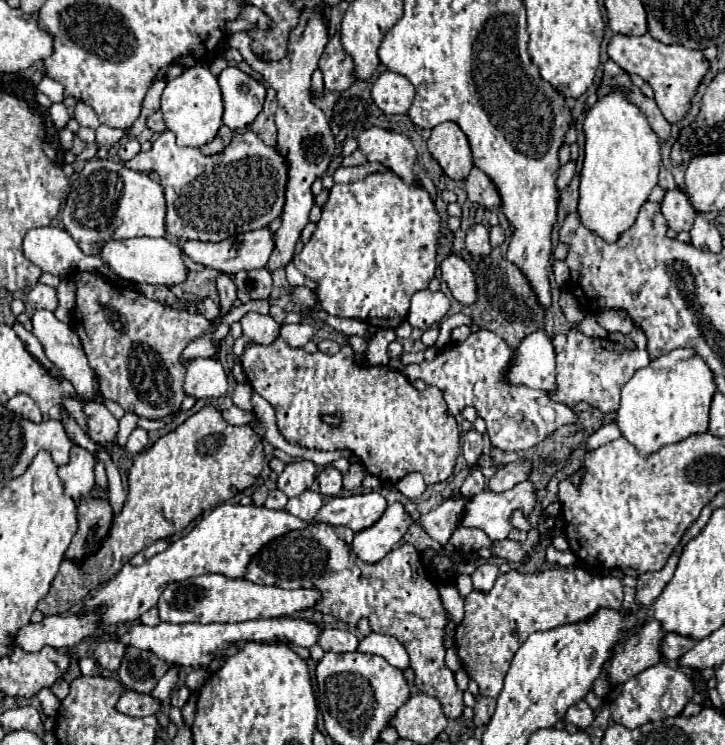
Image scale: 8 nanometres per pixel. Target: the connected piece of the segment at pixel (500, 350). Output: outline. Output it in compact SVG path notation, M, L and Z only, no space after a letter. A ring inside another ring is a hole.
M478 330L472 332L464 342L450 342L448 346L444 346L434 360L408 364L402 372L408 380L420 378L430 386L440 388L446 398L448 412L454 416L460 414L466 406L476 408L478 416L488 426L492 446L518 452L532 448L534 444L550 436L556 428L572 424L578 418L568 406L554 402L546 390L532 390L528 386L508 382L512 358L514 352L500 336L488 330Z

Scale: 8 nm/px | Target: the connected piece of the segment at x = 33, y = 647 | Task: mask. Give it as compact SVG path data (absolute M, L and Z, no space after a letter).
M96 614L88 616L46 616L38 624L28 624L14 636L14 644L24 652L40 652L44 646L70 648L90 636L98 626Z

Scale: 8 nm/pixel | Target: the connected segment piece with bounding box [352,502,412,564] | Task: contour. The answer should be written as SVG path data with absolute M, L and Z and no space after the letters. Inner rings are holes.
M400 502L390 504L374 526L354 534L352 550L362 562L376 564L394 548L410 524L412 520L406 514L404 506Z

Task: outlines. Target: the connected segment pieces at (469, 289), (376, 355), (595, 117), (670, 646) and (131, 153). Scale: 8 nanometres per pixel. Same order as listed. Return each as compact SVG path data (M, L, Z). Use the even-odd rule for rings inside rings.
M448 256L446 260L442 260L440 270L442 270L442 278L448 284L452 296L460 304L464 304L464 306L476 304L478 290L476 290L474 272L460 256Z
M384 328L384 330L378 330L378 332L376 332L374 340L368 344L368 350L366 350L368 362L370 362L372 366L386 366L386 364L390 362L388 354L386 354L386 348L388 348L388 344L390 344L392 340L396 340L394 330Z
M620 90L598 98L596 104L588 108L584 136L586 156L580 172L578 212L584 226L594 234L606 242L616 242L618 234L634 224L640 206L658 184L660 140L650 128L644 112Z
M668 632L662 640L662 656L668 658L668 660L678 660L682 654L686 654L692 646L696 644L694 638L688 638L688 636L680 636L680 634L672 634Z
M132 138L132 140L128 140L122 148L120 148L120 152L118 152L118 158L120 160L130 160L130 158L134 158L136 154L140 152L140 142L136 140L136 138Z

